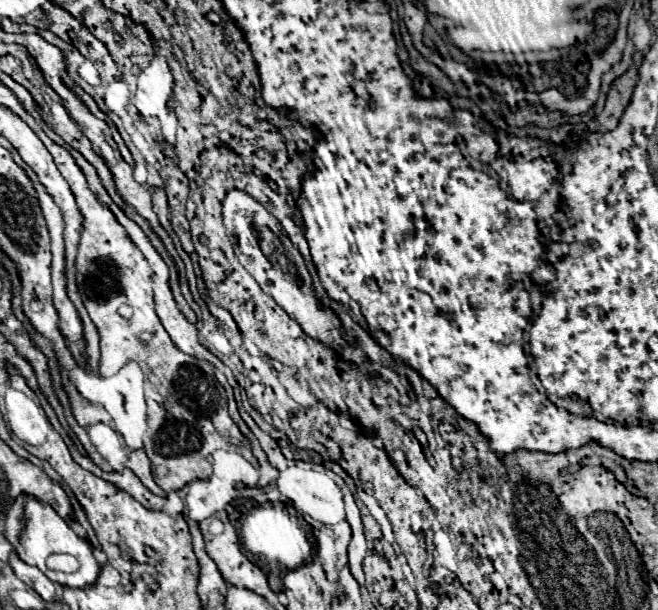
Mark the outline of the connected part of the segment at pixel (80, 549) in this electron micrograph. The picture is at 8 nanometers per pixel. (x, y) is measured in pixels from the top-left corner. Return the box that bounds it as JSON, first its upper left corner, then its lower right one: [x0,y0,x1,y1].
[6,496,100,588]

